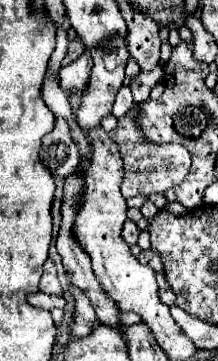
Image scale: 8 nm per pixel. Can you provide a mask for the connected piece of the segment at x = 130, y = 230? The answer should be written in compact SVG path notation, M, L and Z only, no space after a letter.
M126 220L126 222L124 222L124 228L122 228L122 234L124 234L124 240L126 240L130 246L136 244L136 240L138 240L138 226L136 226L136 222Z

